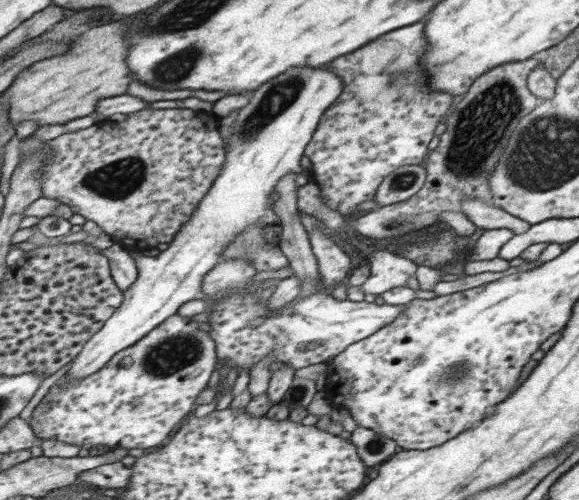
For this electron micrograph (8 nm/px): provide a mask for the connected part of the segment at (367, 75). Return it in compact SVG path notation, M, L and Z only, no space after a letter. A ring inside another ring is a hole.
M424 22L397 28L356 49L356 52L339 56L325 65L340 76L344 90L324 111L303 154L313 164L310 173L320 187L322 201L342 216L354 212L360 203L374 200L380 183L398 167L422 164L430 152L428 144L434 138L435 128L443 125L450 106L453 106L452 96L428 90L428 78L418 66L418 58L426 46L422 28Z

